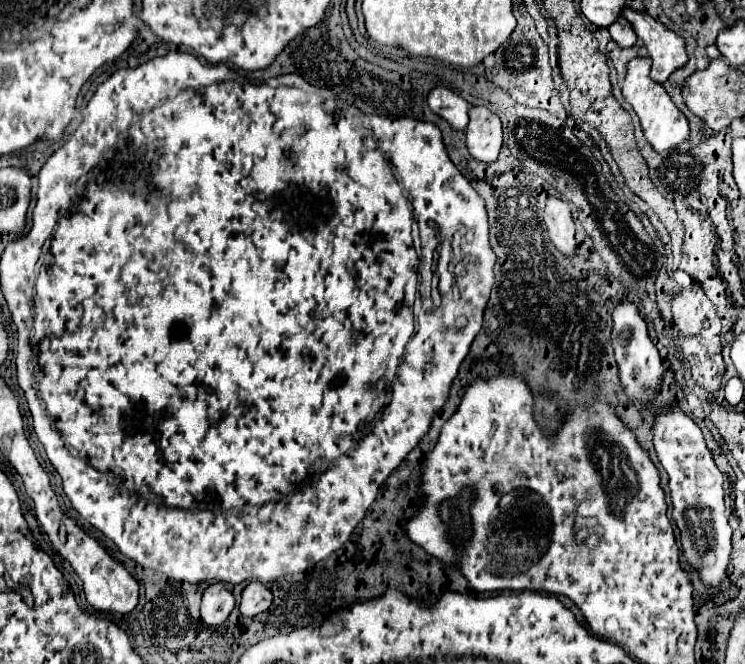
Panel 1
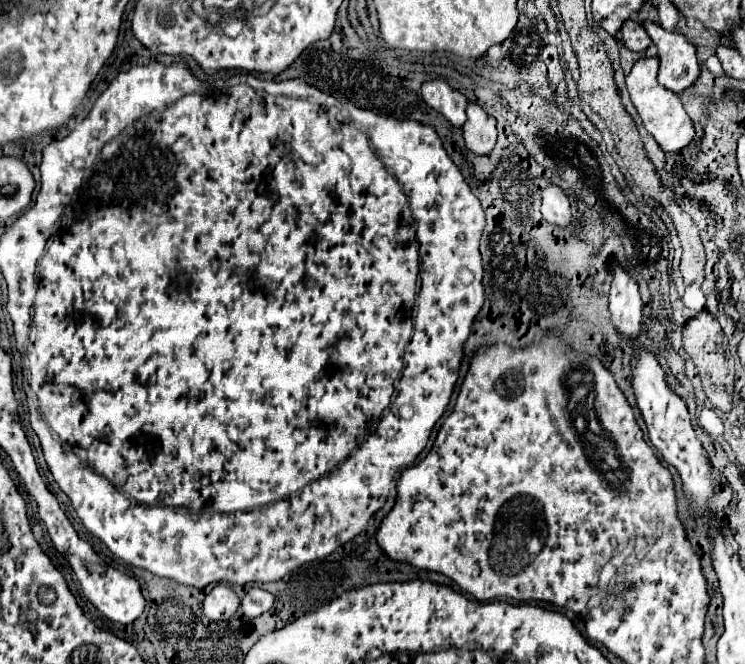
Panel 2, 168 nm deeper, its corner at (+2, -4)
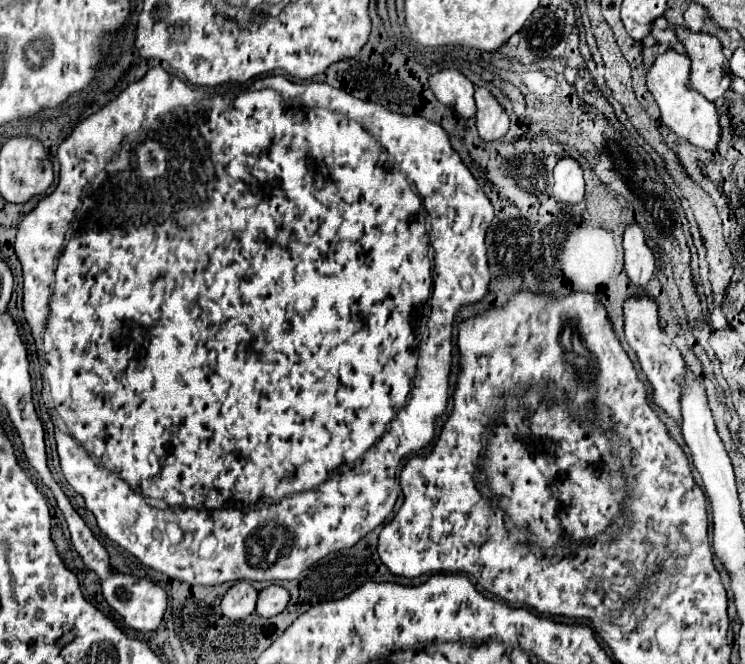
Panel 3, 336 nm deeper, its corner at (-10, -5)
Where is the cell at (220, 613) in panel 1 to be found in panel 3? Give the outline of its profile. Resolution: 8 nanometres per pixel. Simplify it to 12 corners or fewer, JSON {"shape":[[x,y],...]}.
{"shape":[[236,582],[220,608],[232,620],[246,618],[256,608],[258,592],[248,582]]}

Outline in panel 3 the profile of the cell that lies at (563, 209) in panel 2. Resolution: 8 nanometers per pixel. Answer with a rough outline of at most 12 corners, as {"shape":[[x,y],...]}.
{"shape":[[568,156],[554,168],[558,204],[584,200],[582,168]]}

